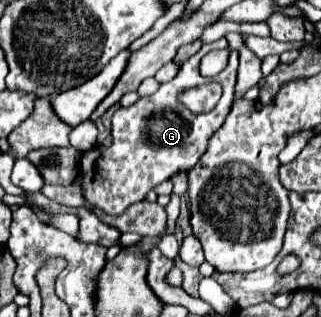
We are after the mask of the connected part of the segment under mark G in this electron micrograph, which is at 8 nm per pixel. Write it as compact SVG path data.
M219 39L215 43L203 45L197 55L187 59L177 77L171 79L169 83L161 85L157 93L151 97L139 99L131 107L121 107L113 115L113 145L111 147L95 147L93 149L93 159L91 151L87 151L81 157L81 177L83 177L83 189L87 189L87 199L95 201L97 207L111 215L123 213L131 203L141 201L155 185L161 181L167 181L171 175L179 171L189 171L195 167L199 157L207 149L209 137L223 125L231 103L233 103L233 87L235 87L235 77L237 77L237 65L239 65L239 51L233 51L229 57L227 67L213 77L213 81L221 83L223 87L223 97L217 103L217 107L209 113L191 113L181 101L179 93L197 87L205 83L205 77L199 75L199 61L205 53L213 49L225 49L227 41Z

